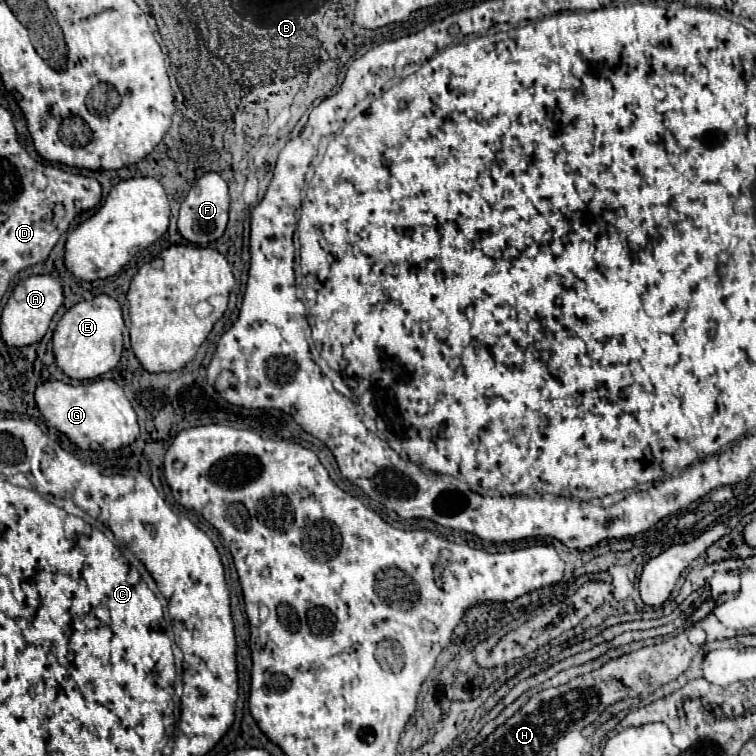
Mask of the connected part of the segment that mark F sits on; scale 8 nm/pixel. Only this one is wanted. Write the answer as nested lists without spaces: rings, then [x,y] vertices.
[[[206,173],[196,181],[196,185],[188,191],[186,199],[180,205],[180,217],[178,217],[180,235],[186,241],[202,247],[214,243],[216,239],[222,237],[228,225],[228,205],[230,205],[230,197],[228,197],[226,181],[218,173]]]

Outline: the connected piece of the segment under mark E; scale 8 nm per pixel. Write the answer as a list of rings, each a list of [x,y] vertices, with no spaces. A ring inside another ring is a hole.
[[[96,295],[90,301],[80,301],[70,307],[54,329],[54,357],[56,365],[72,379],[96,379],[112,371],[122,357],[122,309],[110,295]]]

